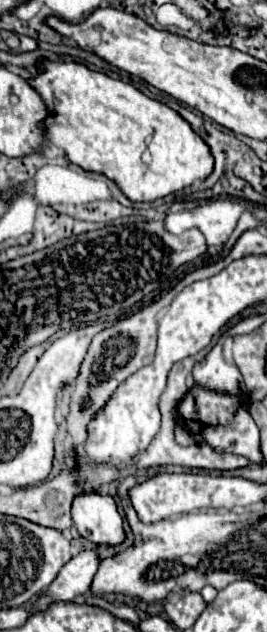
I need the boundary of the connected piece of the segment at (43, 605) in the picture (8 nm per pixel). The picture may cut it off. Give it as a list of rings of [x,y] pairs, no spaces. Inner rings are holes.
[[[96,548],[80,552],[60,570],[56,580],[50,584],[50,590],[36,602],[34,610],[46,610],[48,604],[54,600],[76,600],[78,596],[88,594],[96,570],[98,570]]]

